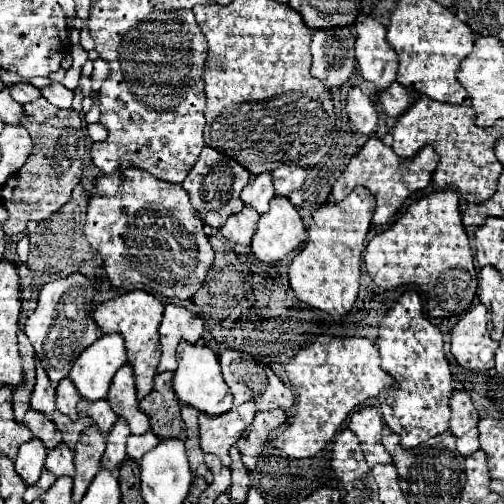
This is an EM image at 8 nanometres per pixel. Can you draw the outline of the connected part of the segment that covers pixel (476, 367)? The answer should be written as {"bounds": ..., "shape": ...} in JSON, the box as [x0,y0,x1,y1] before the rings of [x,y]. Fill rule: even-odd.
{"bounds":[450,304,498,372],"shape":[[[476,304],[466,310],[460,322],[454,326],[450,336],[450,350],[456,362],[472,372],[486,372],[494,368],[494,352],[498,342],[494,342],[486,328],[488,312],[484,306]]]}

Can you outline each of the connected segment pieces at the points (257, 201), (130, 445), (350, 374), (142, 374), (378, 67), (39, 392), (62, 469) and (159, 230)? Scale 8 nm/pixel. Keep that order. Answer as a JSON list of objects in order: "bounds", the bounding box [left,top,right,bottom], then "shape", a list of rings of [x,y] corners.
[{"bounds":[240,174,274,214],"shape":[[[258,174],[252,176],[248,186],[240,194],[244,206],[254,208],[258,214],[264,214],[268,210],[268,202],[274,198],[274,186],[270,174]]]},{"bounds":[126,432,158,460],"shape":[[[146,432],[146,434],[142,434],[142,436],[130,436],[128,438],[128,442],[126,442],[126,456],[130,458],[130,460],[140,460],[148,450],[152,450],[154,446],[158,444],[158,438],[154,436],[154,432]]]},{"bounds":[276,336,394,458],"shape":[[[318,336],[286,364],[286,376],[296,396],[296,412],[290,426],[276,436],[276,448],[284,458],[316,456],[358,406],[394,384],[380,368],[378,350],[368,338]]]},{"bounds":[94,290,164,400],"shape":[[[134,290],[128,294],[122,294],[110,302],[100,304],[94,310],[94,322],[104,334],[120,334],[126,344],[126,354],[128,354],[128,364],[134,370],[134,380],[136,380],[136,394],[142,400],[146,394],[152,390],[152,382],[156,376],[156,366],[160,362],[160,350],[158,350],[158,326],[162,320],[164,306],[162,302],[142,290]]]},{"bounds":[356,18,398,92],"shape":[[[366,18],[362,24],[356,24],[356,62],[364,80],[376,86],[376,92],[388,90],[396,80],[398,54],[386,42],[386,28],[374,18]]]},{"bounds":[32,362,56,418],"shape":[[[36,362],[36,386],[32,392],[32,410],[38,410],[40,414],[46,414],[46,418],[52,418],[52,414],[56,412],[54,398],[56,398],[54,384],[48,380],[48,374],[40,366],[40,362]]]},{"bounds":[46,444,74,478],"shape":[[[62,444],[56,446],[46,456],[46,470],[52,472],[56,478],[74,476],[74,452]]]},{"bounds":[84,168,214,300],"shape":[[[126,168],[118,174],[104,174],[94,182],[94,194],[90,196],[86,210],[84,234],[88,244],[102,256],[104,270],[114,288],[128,290],[130,286],[146,288],[148,292],[164,298],[190,300],[212,266],[214,252],[208,238],[202,232],[204,222],[190,204],[190,196],[180,184],[168,184],[144,170]]]}]

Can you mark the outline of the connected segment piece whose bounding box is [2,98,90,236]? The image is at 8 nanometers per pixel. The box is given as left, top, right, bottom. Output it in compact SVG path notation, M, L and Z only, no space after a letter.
M38 98L30 104L24 104L24 110L26 118L22 118L22 126L28 130L34 150L22 170L10 176L8 182L2 186L4 208L10 214L10 220L4 224L6 236L20 234L26 230L28 222L44 222L54 212L58 212L70 200L74 186L80 182L84 162L90 154L86 148L86 144L90 144L88 130L72 108L62 110Z

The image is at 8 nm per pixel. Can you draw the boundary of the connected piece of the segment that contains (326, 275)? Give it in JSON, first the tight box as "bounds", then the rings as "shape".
{"bounds":[288,186,374,320],"shape":[[[358,186],[340,204],[324,204],[314,212],[308,240],[288,268],[290,288],[300,302],[324,310],[336,320],[352,310],[358,296],[362,252],[366,248],[366,234],[372,226],[374,206],[374,196],[366,188]]]}

